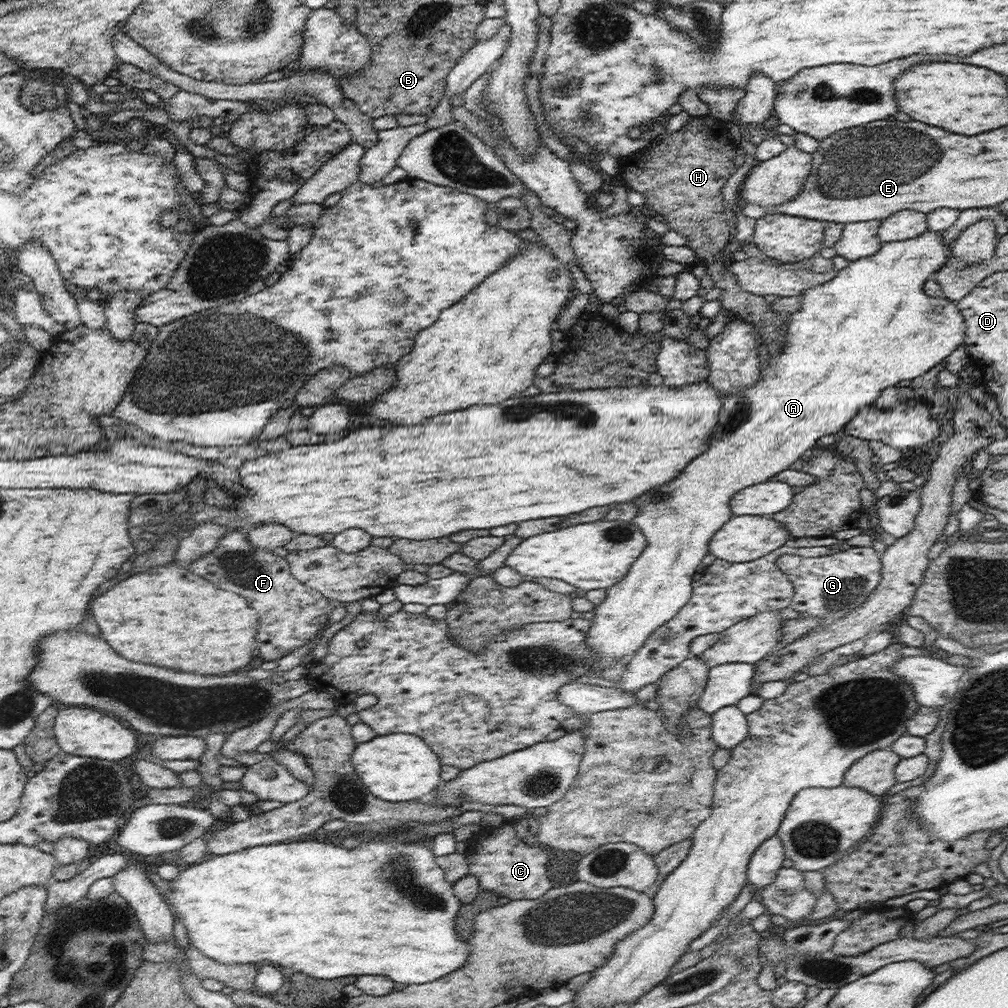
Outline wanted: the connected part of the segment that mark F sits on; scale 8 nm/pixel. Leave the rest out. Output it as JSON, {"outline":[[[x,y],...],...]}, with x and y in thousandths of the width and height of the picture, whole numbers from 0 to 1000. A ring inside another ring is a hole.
{"outline":[[[239,524],[224,528],[212,547],[190,557],[187,562],[192,569],[246,596],[257,610],[259,619],[251,649],[265,657],[276,657],[287,647],[313,633],[326,620],[326,609],[331,604],[325,598],[327,595],[318,587],[294,575],[284,553],[276,554],[265,544],[250,542]]]}

